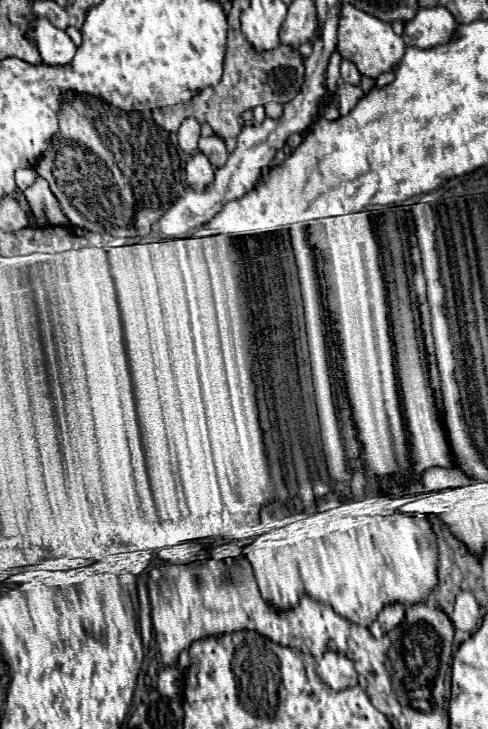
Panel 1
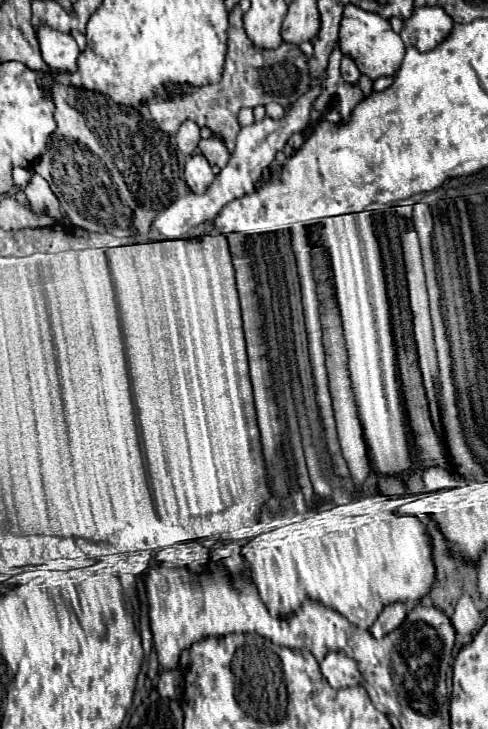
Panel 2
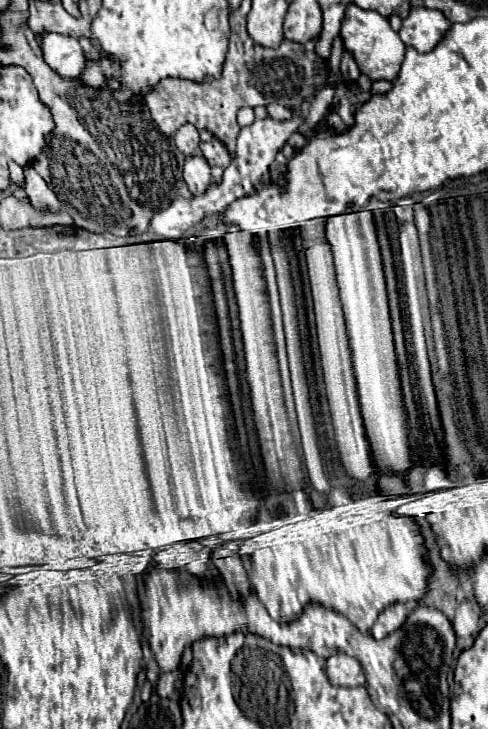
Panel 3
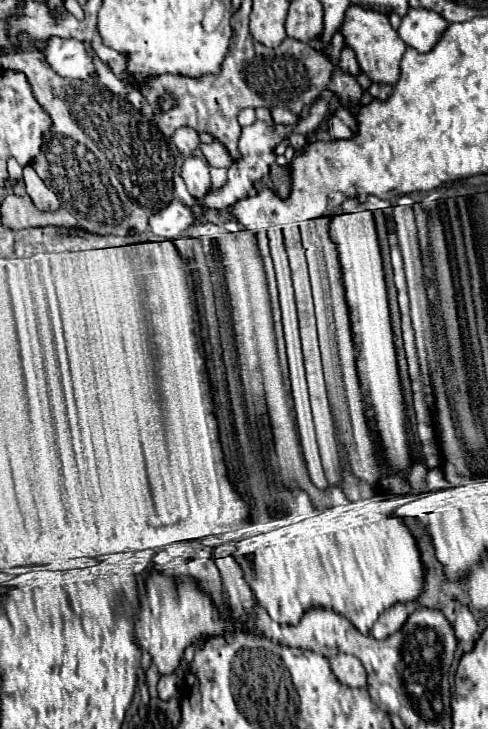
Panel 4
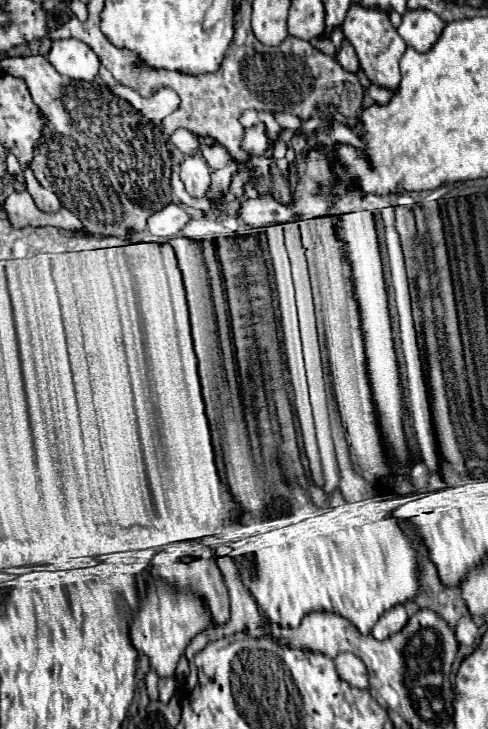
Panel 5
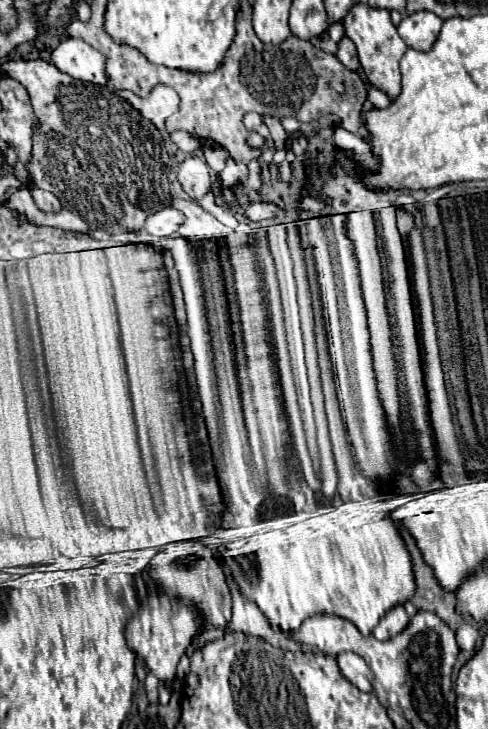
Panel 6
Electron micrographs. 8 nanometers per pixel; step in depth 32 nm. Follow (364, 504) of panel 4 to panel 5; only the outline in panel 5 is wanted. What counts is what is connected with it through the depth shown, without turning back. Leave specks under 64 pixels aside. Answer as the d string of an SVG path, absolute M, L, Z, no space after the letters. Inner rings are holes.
M378 500L346 502L300 524L272 530L262 536L236 540L230 544L232 552L228 556L234 560L244 588L258 602L258 608L268 616L270 622L282 628L300 626L302 618L310 612L326 610L350 620L360 634L368 636L376 620L388 608L412 600L418 592L414 550L410 548L410 540L400 530L396 518L392 518L390 508L394 508L392 500L382 500L382 506Z

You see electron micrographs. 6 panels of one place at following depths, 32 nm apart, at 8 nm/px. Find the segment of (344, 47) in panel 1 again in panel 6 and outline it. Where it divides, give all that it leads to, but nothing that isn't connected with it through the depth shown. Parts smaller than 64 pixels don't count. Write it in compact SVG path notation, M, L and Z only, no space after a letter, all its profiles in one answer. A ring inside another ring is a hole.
M356 4L351 8L343 20L345 35L356 44L360 64L366 72L366 78L370 84L382 92L386 92L392 98L400 94L400 58L406 54L408 46L402 42L402 38L396 32L396 26L392 24L390 12L382 8L370 8L366 4Z

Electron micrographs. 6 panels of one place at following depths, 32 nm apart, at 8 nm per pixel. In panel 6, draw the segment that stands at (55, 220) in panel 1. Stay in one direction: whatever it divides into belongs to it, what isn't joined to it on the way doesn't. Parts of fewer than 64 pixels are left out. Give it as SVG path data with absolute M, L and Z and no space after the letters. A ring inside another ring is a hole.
M32 190L32 196L34 196L36 206L38 206L42 212L60 212L60 210L62 210L60 200L58 200L52 192L46 192L46 190Z

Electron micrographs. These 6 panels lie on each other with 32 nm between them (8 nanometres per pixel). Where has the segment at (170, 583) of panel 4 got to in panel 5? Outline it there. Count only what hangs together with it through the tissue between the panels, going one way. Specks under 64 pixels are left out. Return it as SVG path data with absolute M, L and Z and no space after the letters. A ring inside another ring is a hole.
M154 577L148 584L145 598L140 601L138 616L130 624L130 642L140 654L148 656L150 668L160 678L168 678L174 676L176 664L190 640L208 626L212 626L212 622L202 600L184 592L172 592L162 579Z

